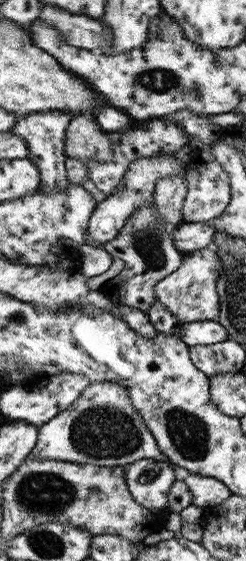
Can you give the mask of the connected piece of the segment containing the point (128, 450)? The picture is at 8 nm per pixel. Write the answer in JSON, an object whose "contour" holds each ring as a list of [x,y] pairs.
{"contour":[[[90,381],[82,395],[54,419],[39,426],[40,435],[36,447],[28,459],[48,459],[50,461],[70,461],[78,464],[118,467],[133,464],[141,459],[153,459],[158,463],[168,462],[160,450],[153,432],[145,424],[141,412],[133,405],[133,399],[124,386],[112,381]]]}

